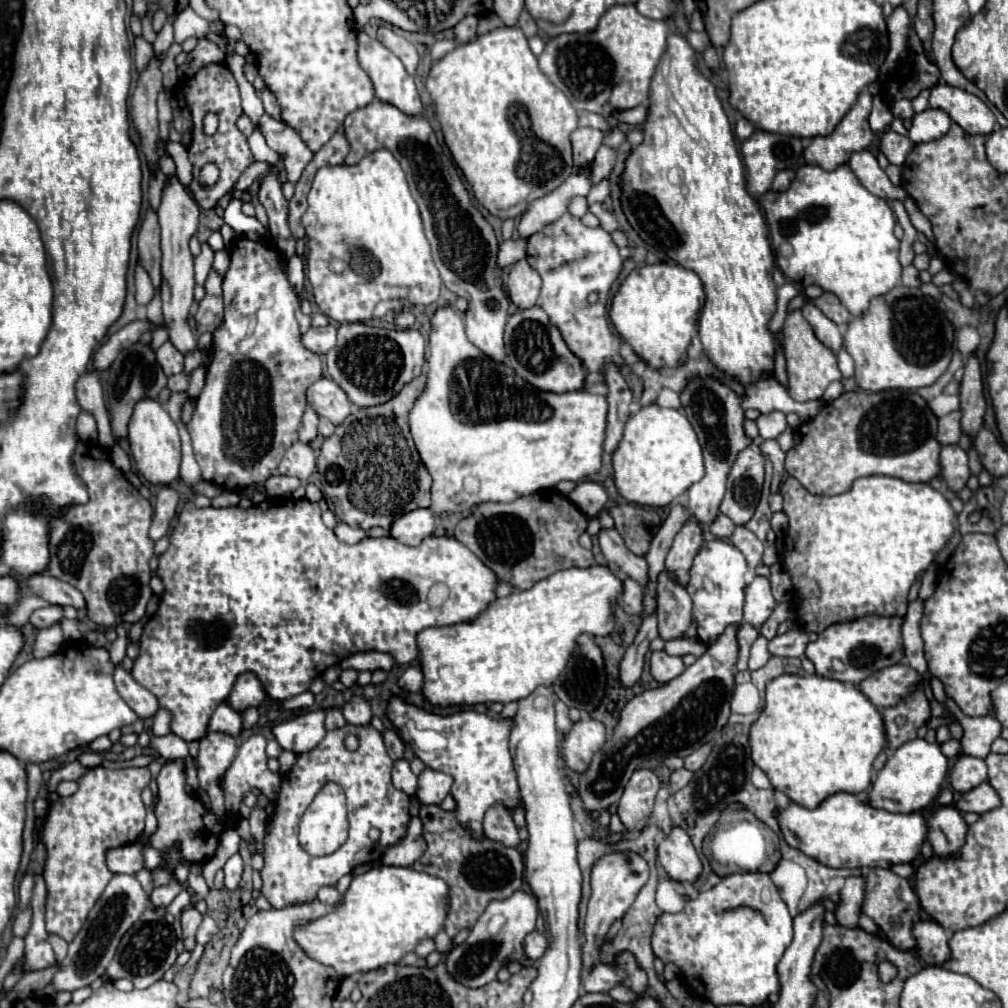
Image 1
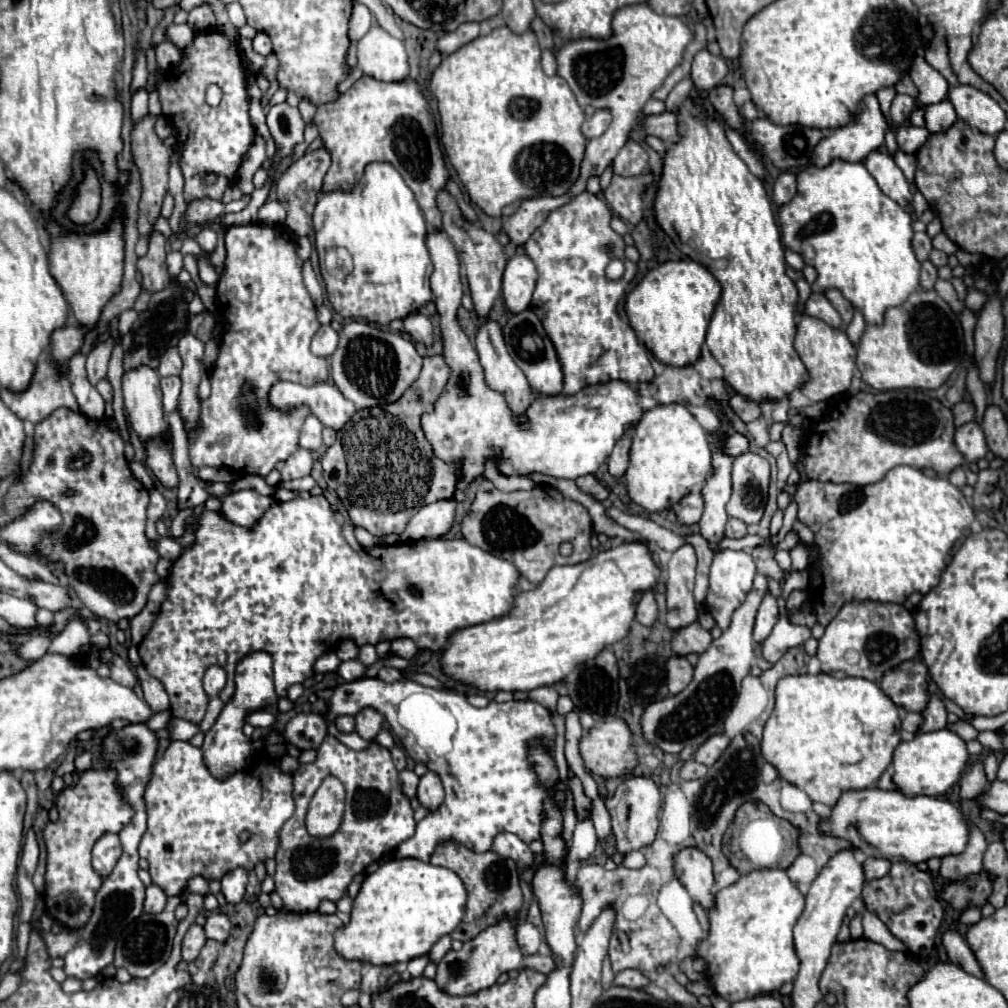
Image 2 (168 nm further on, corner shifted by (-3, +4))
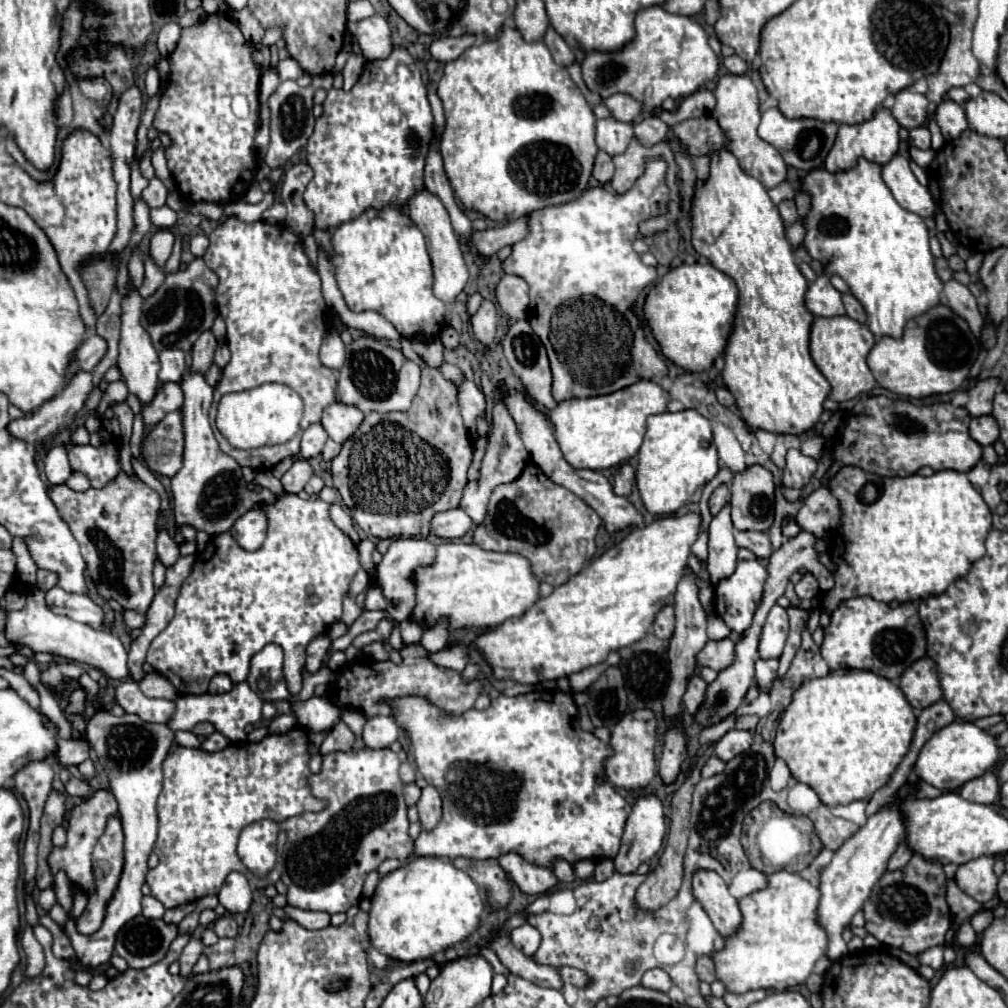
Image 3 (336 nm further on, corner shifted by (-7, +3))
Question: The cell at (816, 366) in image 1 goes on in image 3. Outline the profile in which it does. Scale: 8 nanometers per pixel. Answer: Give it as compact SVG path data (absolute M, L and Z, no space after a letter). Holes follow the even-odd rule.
M847 315L833 317L833 319L815 317L809 339L811 339L809 347L811 347L813 363L817 365L817 369L825 375L825 379L831 385L829 399L841 403L841 401L853 399L853 397L869 391L875 385L873 373L865 365L865 357L871 351L871 347L875 345L875 337L867 329L867 325L861 325L853 319L849 319Z

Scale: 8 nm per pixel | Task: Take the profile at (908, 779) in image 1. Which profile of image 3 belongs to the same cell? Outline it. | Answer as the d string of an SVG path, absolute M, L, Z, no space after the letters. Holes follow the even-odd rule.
M951 723L943 727L941 731L937 731L923 745L913 765L913 771L921 781L941 791L955 791L963 783L975 777L981 777L989 767L995 765L997 759L999 759L999 747L995 743L995 737L991 737L989 733L985 733L983 729L979 729L973 723Z

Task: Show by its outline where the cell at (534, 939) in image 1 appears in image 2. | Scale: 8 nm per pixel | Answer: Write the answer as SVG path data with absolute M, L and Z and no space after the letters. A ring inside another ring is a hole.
M521 922L517 926L517 944L521 946L521 950L525 950L525 954L535 954L539 950L541 942L543 942L543 938L531 922Z

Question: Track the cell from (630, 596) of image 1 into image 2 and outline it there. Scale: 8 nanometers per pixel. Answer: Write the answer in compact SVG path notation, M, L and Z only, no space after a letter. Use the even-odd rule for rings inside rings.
M645 592L637 604L637 622L643 626L653 626L659 618L657 612L657 600L653 592Z

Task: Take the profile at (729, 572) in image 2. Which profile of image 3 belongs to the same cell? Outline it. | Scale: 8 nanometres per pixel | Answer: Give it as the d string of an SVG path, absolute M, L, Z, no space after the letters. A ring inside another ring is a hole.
M739 559L735 573L715 585L715 613L731 631L741 633L749 627L753 611L761 601L765 579L767 569L763 563Z

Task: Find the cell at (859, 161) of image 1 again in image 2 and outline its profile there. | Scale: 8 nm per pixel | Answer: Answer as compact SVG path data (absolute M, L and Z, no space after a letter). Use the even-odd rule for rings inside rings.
M873 152L863 164L879 184L881 192L887 194L891 200L895 200L901 208L909 210L913 194L909 190L907 178L903 176L901 168L895 164L893 156L889 156L887 152Z

